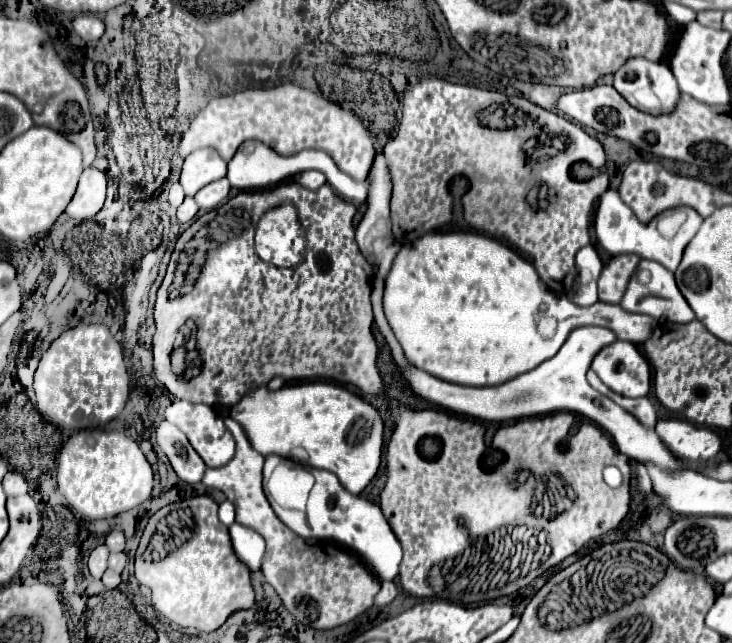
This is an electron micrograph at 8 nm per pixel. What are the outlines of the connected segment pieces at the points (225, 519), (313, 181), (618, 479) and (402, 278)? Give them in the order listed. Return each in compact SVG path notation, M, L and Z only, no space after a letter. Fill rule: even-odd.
M225 500L223 504L219 504L219 520L225 524L225 526L231 526L235 522L235 508L229 500Z
M309 170L309 172L303 172L297 182L309 190L319 190L323 184L325 184L325 174L317 172L317 170Z
M615 466L605 468L603 471L603 478L611 488L619 488L619 486L623 484L623 474L621 474L621 470L615 468Z
M429 232L409 246L403 246L385 278L383 312L405 358L413 366L459 386L499 386L553 358L569 332L583 324L605 326L613 330L619 340L631 344L647 342L655 328L651 316L625 312L617 304L595 302L589 308L571 304L565 296L551 292L541 282L531 262L523 260L505 244L475 232Z

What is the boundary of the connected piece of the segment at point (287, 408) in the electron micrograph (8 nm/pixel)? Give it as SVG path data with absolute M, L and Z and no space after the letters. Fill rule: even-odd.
M309 381L293 386L283 386L279 390L269 390L269 386L255 386L251 388L233 408L231 418L241 424L241 428L247 434L247 440L255 452L261 456L283 456L297 460L297 452L305 450L305 464L311 468L321 468L333 472L343 488L347 488L351 494L359 494L377 474L381 464L381 448L383 448L383 420L375 406L371 406L367 400L359 398L357 394L349 392L346 387L328 381Z

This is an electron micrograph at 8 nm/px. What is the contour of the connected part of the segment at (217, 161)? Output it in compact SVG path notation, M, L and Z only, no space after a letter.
M201 148L191 152L181 170L181 186L185 190L185 196L195 196L203 186L223 178L227 174L227 162L217 156L211 148Z

